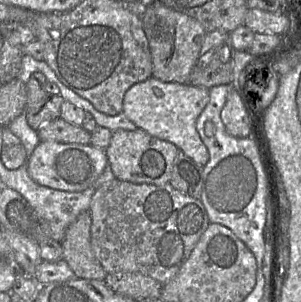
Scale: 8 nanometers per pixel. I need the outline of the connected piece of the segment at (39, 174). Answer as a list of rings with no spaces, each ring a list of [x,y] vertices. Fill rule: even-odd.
[[[54,141],[39,142],[27,161],[30,177],[40,185],[53,189],[81,192],[94,185],[108,165],[103,149],[91,144],[58,143]]]

